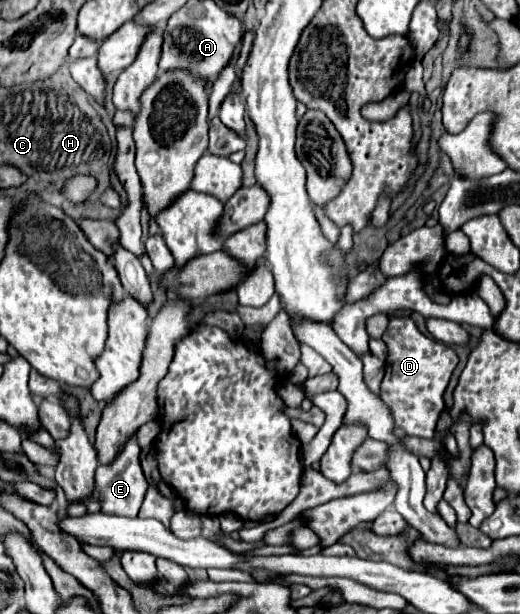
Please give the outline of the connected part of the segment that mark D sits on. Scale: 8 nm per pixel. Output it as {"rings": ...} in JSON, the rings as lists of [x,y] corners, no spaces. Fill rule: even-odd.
{"rings":[[[391,318],[383,340],[389,348],[389,354],[385,364],[385,378],[381,382],[381,398],[387,402],[387,406],[391,406],[395,428],[401,428],[407,436],[433,439],[445,407],[443,395],[449,376],[459,362],[457,354],[443,342],[423,336],[411,318]]]}

